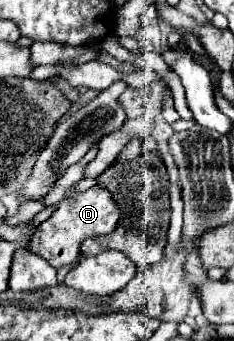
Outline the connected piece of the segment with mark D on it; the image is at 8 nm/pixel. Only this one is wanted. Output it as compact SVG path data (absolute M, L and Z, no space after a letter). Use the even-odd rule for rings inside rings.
M72 185L72 187L68 187L64 199L60 203L56 203L56 209L52 211L50 219L46 219L44 223L38 225L28 249L30 249L30 253L44 257L56 269L74 265L78 261L78 257L82 255L82 251L80 251L82 241L92 235L112 233L118 225L118 219L120 219L120 207L114 201L112 193L106 191L102 185L94 185L86 191L76 191L76 185Z

